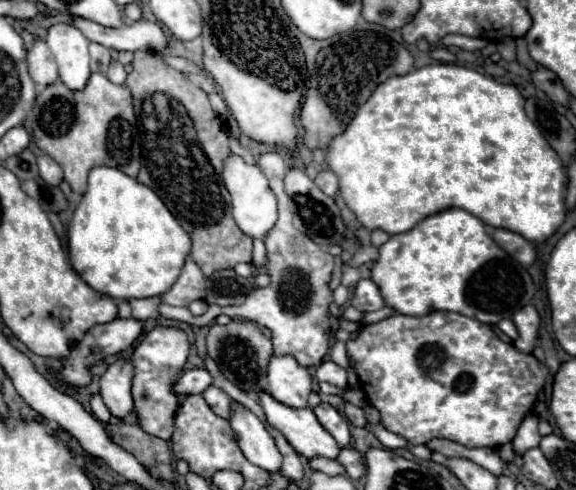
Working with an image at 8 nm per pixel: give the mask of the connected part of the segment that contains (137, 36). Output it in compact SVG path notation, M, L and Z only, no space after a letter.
M75 19L77 29L91 41L97 41L111 49L125 51L163 51L167 47L167 37L157 23L139 19L123 27L103 27L87 19Z

